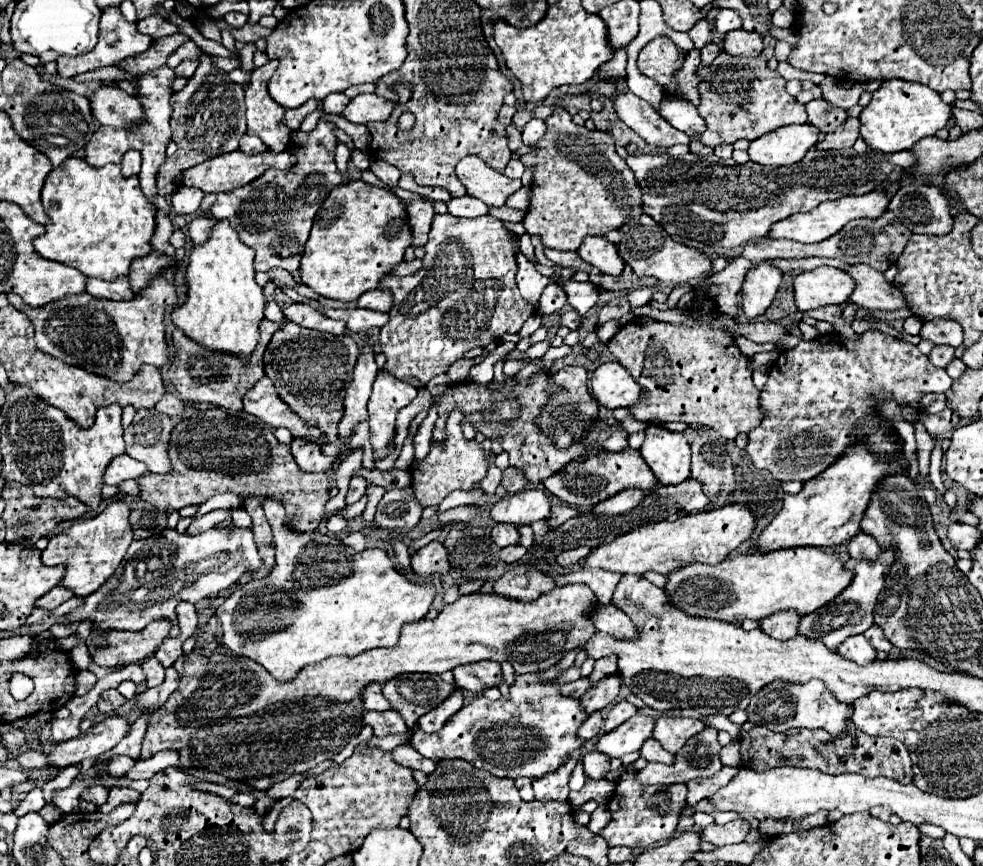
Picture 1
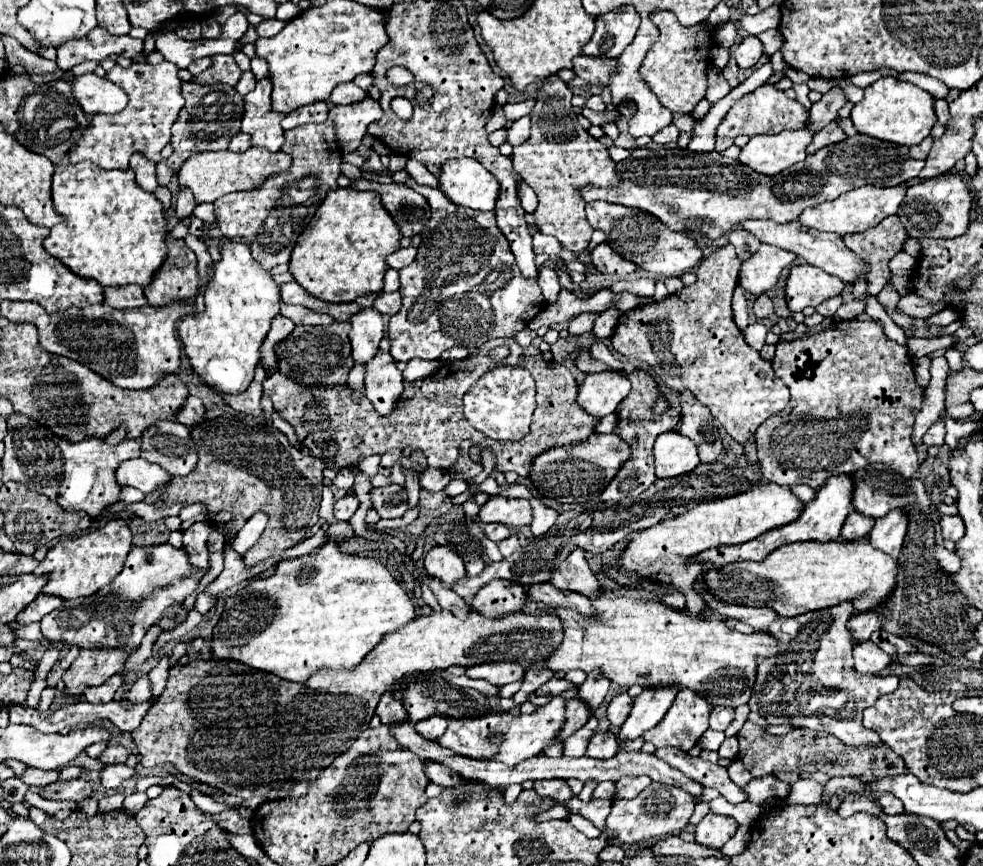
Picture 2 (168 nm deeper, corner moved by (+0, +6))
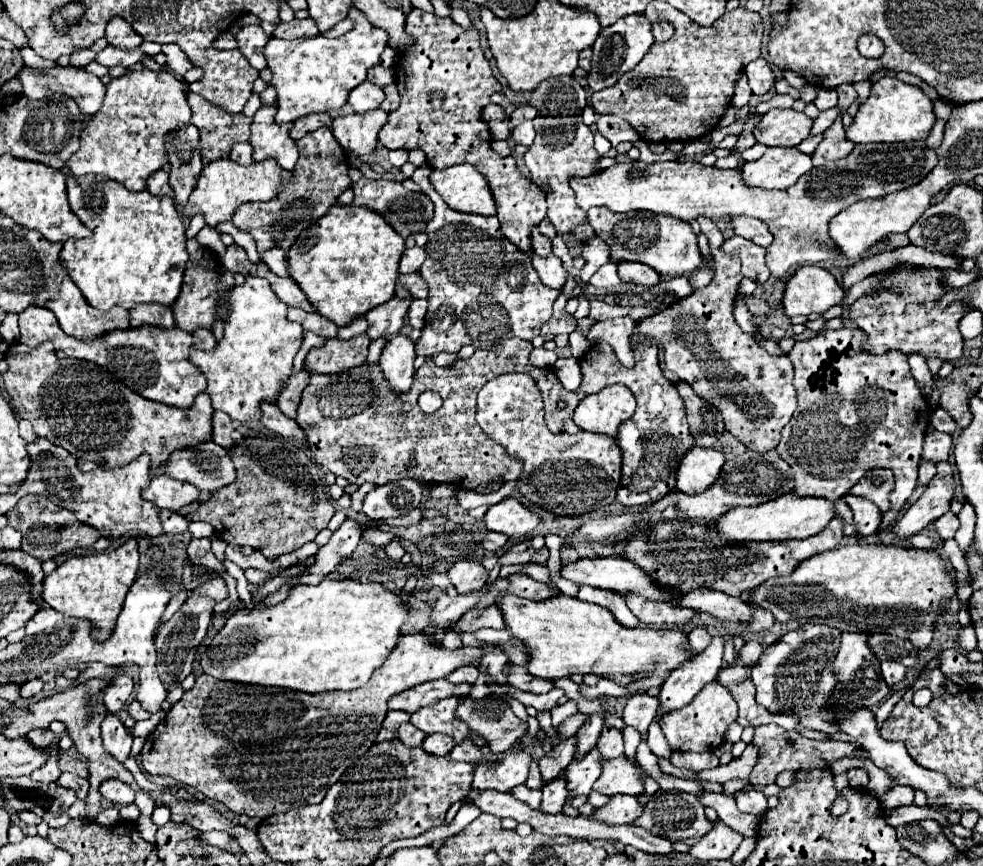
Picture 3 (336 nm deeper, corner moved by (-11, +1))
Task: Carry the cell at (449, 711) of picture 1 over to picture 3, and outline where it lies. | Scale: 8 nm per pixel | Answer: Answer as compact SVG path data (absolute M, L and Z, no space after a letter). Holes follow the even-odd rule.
M440 733L428 735L422 741L422 749L432 755L448 755L452 747L454 747L454 739L450 739L448 735L440 735Z

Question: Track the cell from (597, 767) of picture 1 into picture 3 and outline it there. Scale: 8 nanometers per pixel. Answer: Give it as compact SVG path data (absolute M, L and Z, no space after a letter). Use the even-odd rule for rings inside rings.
M606 727L604 735L600 735L598 739L598 747L604 759L616 759L624 755L624 739L622 739L622 731L614 729L614 727Z

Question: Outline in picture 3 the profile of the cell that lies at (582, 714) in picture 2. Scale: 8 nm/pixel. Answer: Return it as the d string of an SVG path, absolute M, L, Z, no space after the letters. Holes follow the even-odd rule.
M576 735L562 739L558 745L554 745L554 749L538 761L544 783L556 779L560 771L564 771L568 763L574 759L574 753L576 753Z

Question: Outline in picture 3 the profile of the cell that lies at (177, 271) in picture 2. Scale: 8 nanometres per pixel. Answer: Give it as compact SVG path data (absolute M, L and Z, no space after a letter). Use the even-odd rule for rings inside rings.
M188 239L186 241L186 249L190 253L186 271L184 271L184 283L182 283L182 291L180 297L172 303L172 313L174 313L174 321L176 327L184 329L184 331L194 331L196 327L212 327L216 321L216 313L218 313L218 303L216 303L216 283L218 283L218 273L220 273L220 259L210 253L208 247L200 245L196 239Z

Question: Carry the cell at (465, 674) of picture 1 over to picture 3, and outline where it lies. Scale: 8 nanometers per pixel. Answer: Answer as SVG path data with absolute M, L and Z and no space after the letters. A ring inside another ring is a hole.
M516 665L508 667L506 679L508 679L508 685L512 685L516 689L522 689L522 691L530 691L530 693L548 693L554 687L552 681L536 679L534 675L528 675L526 669L516 667Z

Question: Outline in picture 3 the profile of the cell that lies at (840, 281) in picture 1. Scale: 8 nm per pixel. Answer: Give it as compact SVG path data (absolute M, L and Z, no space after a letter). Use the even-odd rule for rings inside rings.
M806 265L790 277L784 293L784 309L788 317L824 313L832 305L842 303L842 299L844 289L830 271Z

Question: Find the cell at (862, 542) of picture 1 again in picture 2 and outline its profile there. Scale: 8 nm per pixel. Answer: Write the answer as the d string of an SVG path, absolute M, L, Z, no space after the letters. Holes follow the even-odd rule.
M857 510L853 512L853 514L849 514L849 518L845 520L845 526L843 526L843 530L841 530L841 536L845 538L845 540L861 540L861 538L865 538L869 532L871 532L871 528L873 528L873 524L875 524L875 518L865 518L863 514L857 514Z

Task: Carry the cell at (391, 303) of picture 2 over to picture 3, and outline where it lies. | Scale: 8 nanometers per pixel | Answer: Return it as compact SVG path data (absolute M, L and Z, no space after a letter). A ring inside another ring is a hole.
M412 299L410 301L410 307L408 307L408 319L410 319L410 325L414 329L422 329L424 325L424 315L426 315L426 299Z

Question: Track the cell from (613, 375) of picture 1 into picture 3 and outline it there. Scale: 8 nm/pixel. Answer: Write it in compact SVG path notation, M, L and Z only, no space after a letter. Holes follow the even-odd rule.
M608 385L594 395L586 395L576 411L574 423L584 431L616 437L620 423L632 417L636 409L634 393L624 385Z

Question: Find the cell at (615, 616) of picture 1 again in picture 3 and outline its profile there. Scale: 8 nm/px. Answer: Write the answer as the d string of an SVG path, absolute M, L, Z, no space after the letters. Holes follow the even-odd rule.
M522 573L512 575L512 587L508 587L508 593L514 593L514 595L524 597L524 599L536 599L536 601L544 601L548 597L562 595L558 589L552 589L546 583L534 581L532 577L522 575Z

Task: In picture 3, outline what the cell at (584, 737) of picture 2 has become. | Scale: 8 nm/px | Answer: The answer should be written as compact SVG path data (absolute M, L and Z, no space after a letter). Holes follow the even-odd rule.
M592 747L584 757L572 759L572 763L566 767L566 783L568 783L568 795L588 795L592 791L594 781L600 777L602 771L602 755L598 747Z

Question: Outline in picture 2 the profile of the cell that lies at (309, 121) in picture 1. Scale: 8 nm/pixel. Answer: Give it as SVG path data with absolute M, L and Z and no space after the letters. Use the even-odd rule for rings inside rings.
M373 98L349 106L333 106L329 110L329 120L335 124L341 152L355 152L367 134L367 126L379 120L381 114L383 110Z

